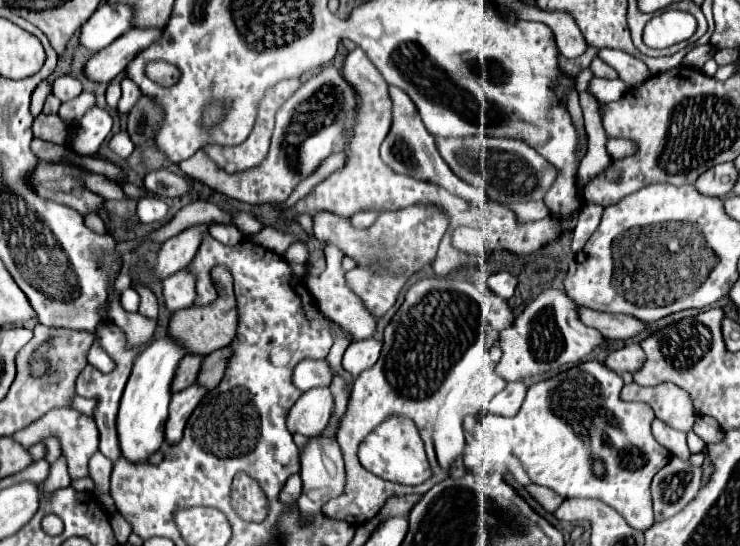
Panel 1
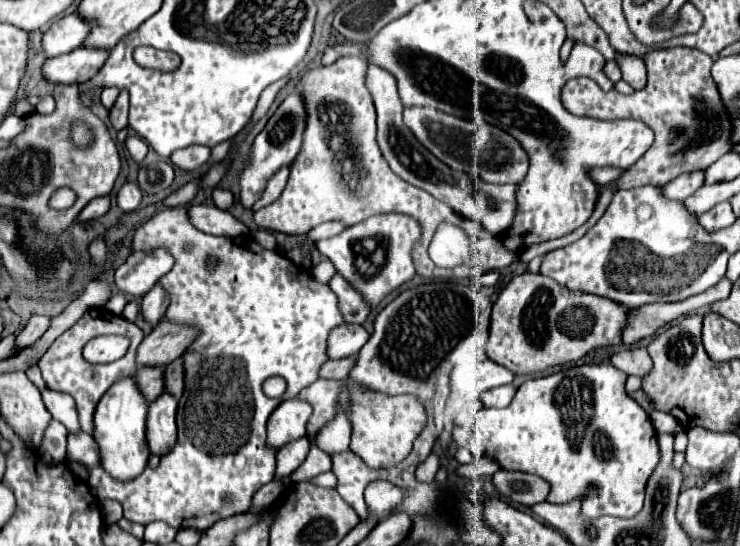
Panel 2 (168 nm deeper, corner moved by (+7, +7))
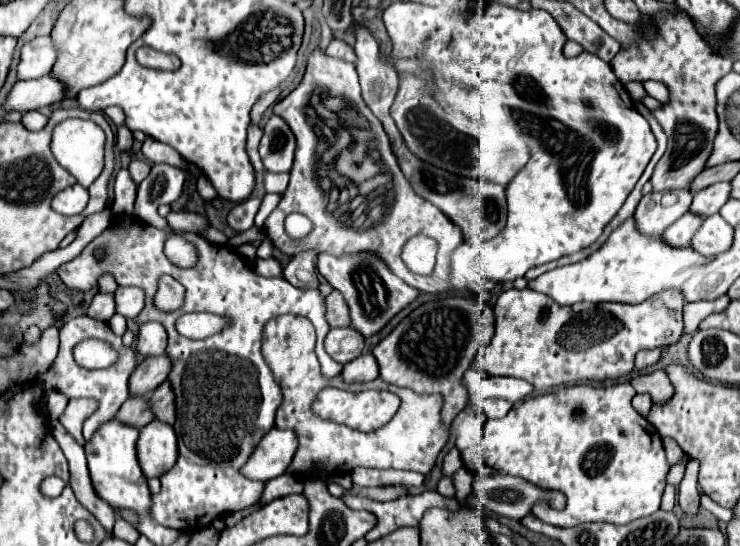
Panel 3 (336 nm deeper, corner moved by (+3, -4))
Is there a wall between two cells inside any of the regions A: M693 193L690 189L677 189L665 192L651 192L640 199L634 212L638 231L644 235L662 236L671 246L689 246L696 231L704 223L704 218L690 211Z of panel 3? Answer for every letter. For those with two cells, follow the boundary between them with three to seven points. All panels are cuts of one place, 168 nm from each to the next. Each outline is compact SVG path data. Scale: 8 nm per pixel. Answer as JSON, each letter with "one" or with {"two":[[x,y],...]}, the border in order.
{"A":{"two":[[689,211],[680,215],[663,232],[662,236]]}}

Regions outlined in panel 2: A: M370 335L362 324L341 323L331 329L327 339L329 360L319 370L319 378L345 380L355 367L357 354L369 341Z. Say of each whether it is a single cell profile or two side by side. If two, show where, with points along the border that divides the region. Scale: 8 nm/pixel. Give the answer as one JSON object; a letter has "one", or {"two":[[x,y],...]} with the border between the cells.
{"A":{"two":[[356,355],[342,358],[329,359]]}}

